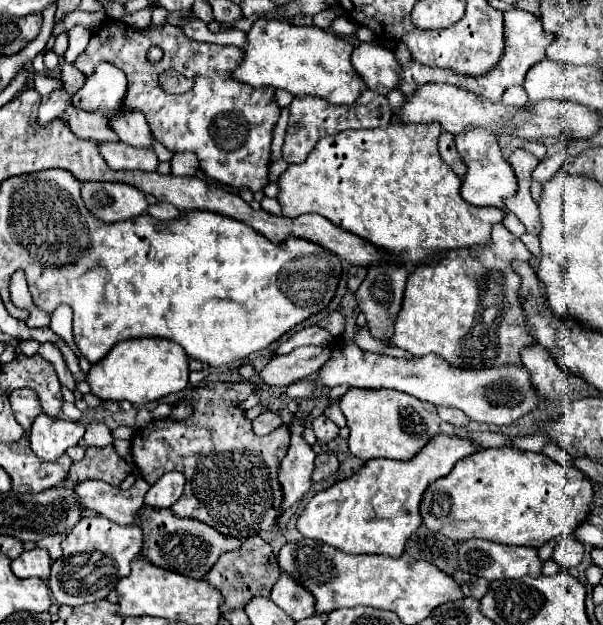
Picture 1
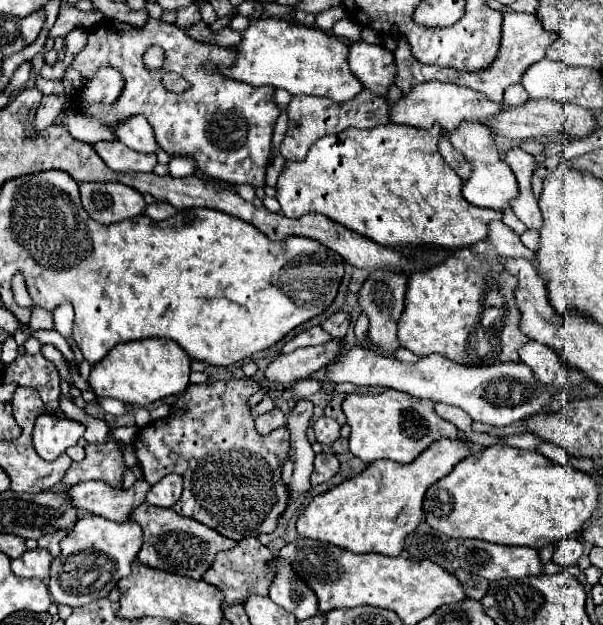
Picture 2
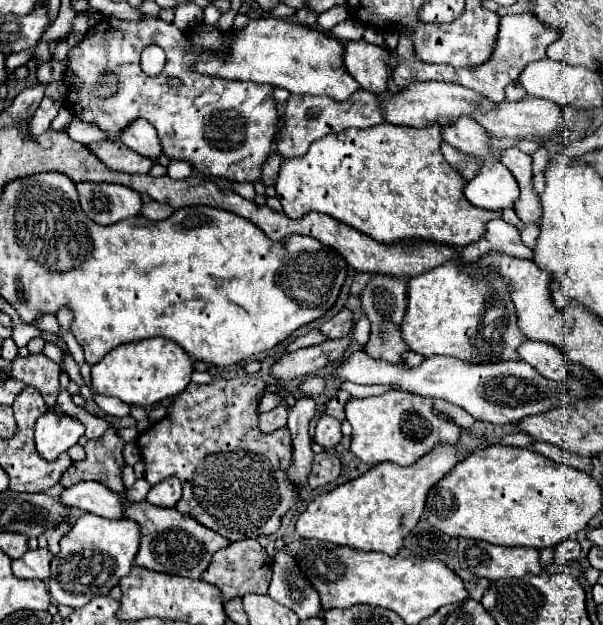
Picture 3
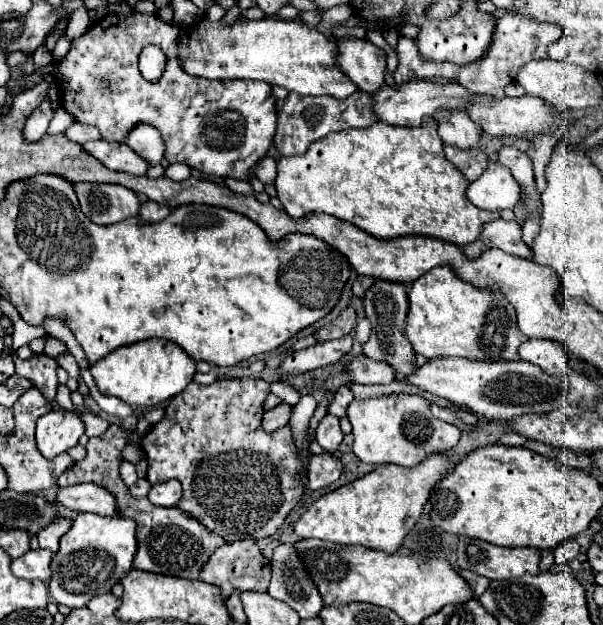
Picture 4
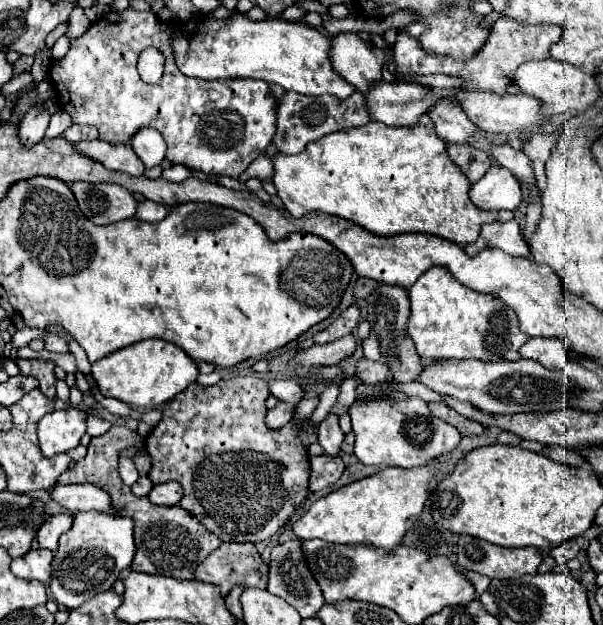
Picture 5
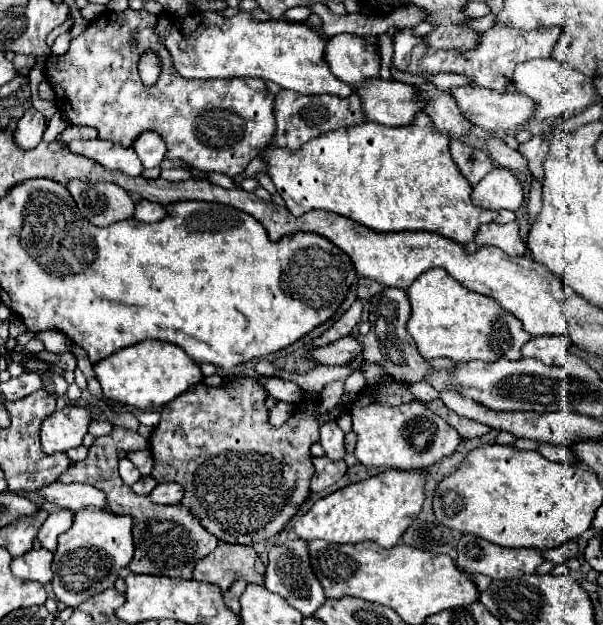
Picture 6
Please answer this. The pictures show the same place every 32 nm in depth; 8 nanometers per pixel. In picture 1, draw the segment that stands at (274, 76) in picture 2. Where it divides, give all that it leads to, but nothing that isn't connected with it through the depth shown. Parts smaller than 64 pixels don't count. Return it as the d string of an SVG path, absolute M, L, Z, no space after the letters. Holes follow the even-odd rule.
M258 18L248 32L246 56L236 68L234 76L254 88L272 86L292 92L294 96L318 96L336 106L352 104L360 92L366 90L364 80L352 68L354 44L330 30L316 26L294 26L286 20L266 20Z

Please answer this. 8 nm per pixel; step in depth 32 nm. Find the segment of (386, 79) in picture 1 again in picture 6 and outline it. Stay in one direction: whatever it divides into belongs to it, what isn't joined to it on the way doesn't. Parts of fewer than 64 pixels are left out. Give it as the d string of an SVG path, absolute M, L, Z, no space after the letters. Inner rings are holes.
M336 34L326 46L326 62L332 74L354 88L370 78L380 78L380 60L378 46L354 34Z

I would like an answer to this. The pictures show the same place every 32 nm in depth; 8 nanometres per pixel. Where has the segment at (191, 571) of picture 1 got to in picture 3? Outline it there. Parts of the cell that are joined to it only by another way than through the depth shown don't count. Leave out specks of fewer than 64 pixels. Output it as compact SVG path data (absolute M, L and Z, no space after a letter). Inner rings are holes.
M138 502L126 508L126 518L138 522L142 528L142 542L136 554L136 564L156 572L198 580L202 572L208 568L208 564L212 562L214 552L232 544L230 540L224 540L220 534L212 532L210 528L204 528L200 522L180 514L174 508L158 508L148 502Z

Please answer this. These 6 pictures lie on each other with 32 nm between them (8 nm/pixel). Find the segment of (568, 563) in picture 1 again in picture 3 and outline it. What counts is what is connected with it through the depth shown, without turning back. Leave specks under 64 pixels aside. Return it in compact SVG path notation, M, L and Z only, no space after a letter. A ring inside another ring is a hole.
M568 538L568 540L564 540L564 542L560 542L560 544L556 546L554 562L560 564L560 566L572 566L572 564L578 560L580 552L582 552L580 542L578 542L576 538Z

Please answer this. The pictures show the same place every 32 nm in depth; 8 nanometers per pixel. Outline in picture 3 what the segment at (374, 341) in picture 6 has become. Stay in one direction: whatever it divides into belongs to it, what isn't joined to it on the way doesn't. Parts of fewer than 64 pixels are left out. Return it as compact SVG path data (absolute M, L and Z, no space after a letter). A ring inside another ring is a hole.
M372 274L370 282L360 294L360 302L362 302L362 310L366 312L372 324L370 340L364 346L364 350L374 358L384 358L384 360L402 364L400 354L408 350L408 346L400 338L400 322L406 312L406 280L398 276L388 276L388 274Z

